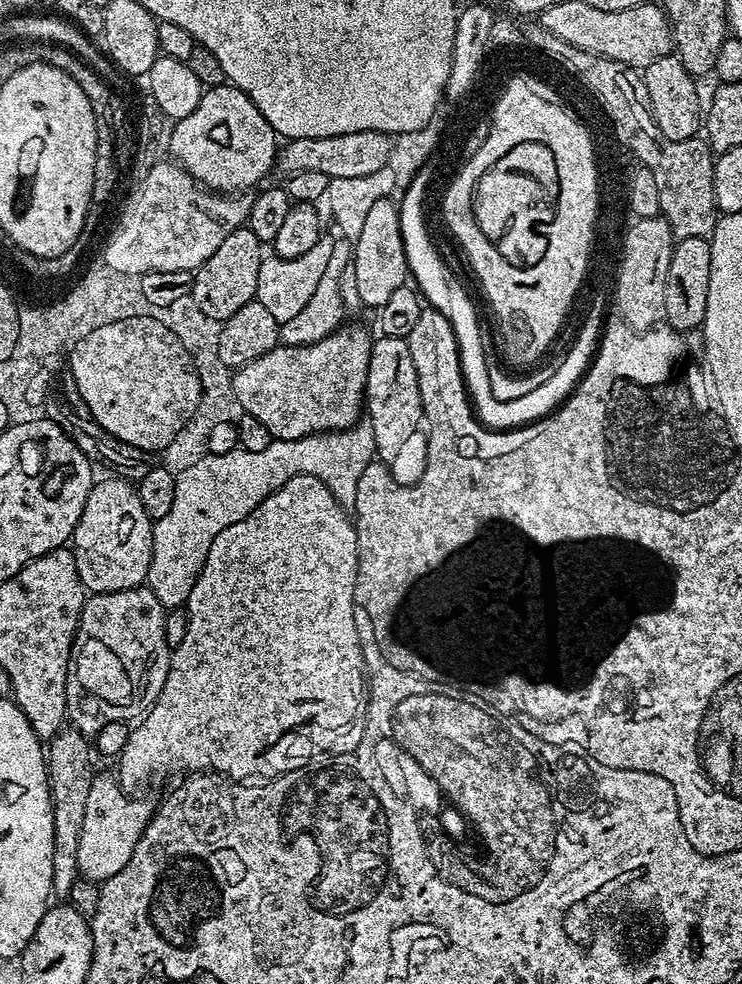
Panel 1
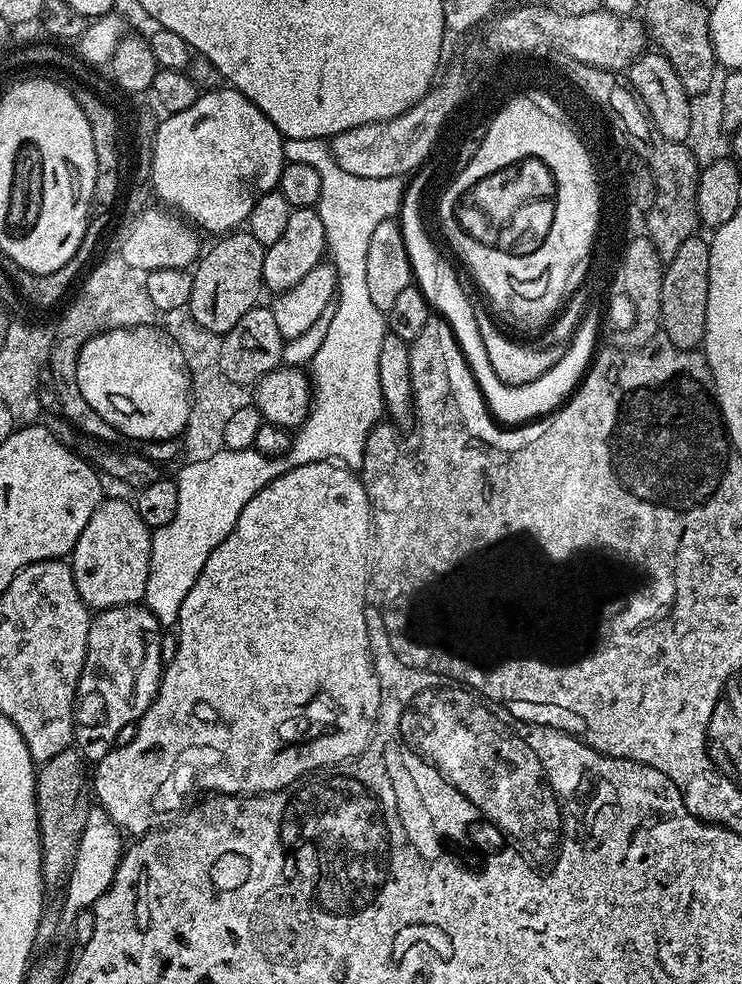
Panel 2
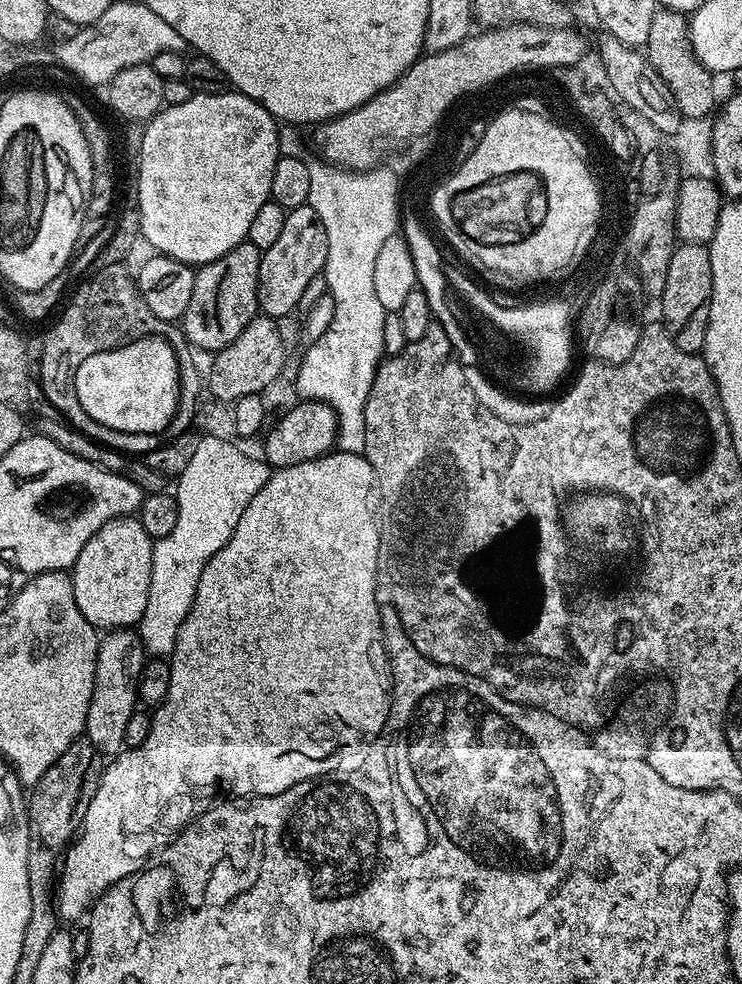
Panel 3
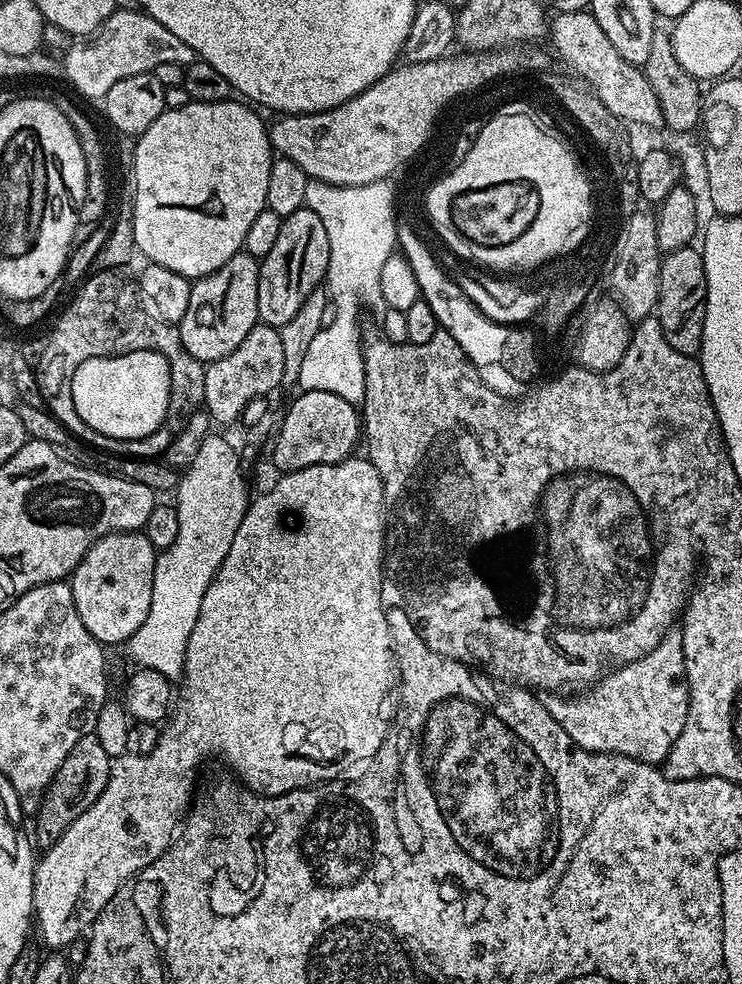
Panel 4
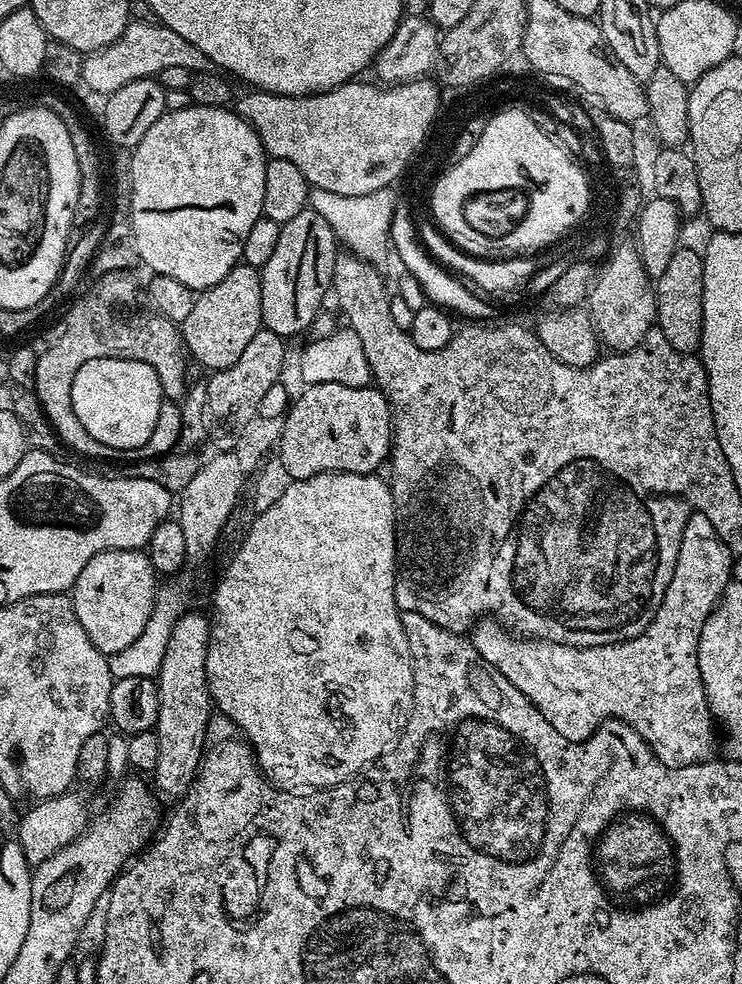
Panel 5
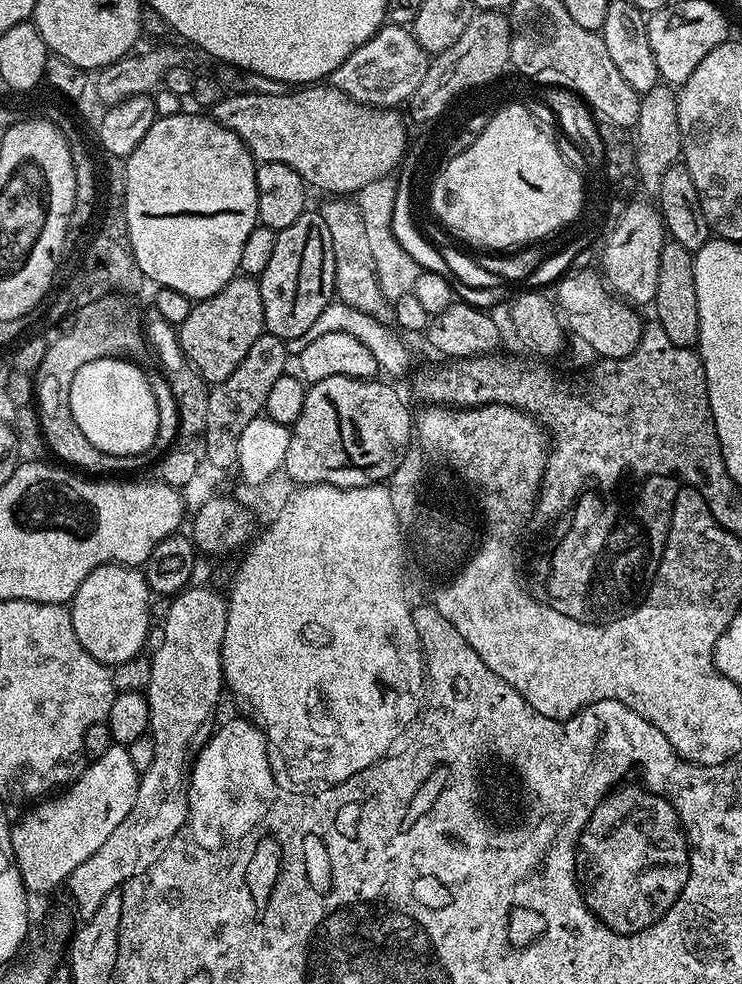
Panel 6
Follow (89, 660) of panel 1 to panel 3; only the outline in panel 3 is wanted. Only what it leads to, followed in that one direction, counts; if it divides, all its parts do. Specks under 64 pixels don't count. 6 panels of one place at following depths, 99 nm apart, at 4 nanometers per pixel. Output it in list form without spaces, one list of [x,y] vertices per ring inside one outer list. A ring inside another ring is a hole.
[[[117,628],[109,631],[101,639],[96,655],[94,688],[84,723],[84,736],[88,743],[96,747],[101,757],[111,758],[124,748],[126,722],[138,708],[136,702],[138,703],[140,695],[140,677],[144,672],[145,663],[146,653],[139,631]]]

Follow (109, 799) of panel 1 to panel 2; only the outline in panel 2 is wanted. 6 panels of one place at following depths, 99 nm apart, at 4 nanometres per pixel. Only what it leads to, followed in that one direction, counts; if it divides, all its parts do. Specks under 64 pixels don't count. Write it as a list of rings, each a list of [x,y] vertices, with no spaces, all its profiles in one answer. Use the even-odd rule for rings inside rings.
[[[92,806],[88,809],[86,826],[82,830],[82,838],[78,842],[78,850],[74,858],[74,866],[68,872],[68,882],[62,889],[61,929],[71,929],[75,916],[80,911],[91,909],[100,899],[102,894],[114,882],[114,874],[120,865],[122,855],[122,844],[120,848],[122,833],[104,809]]]

